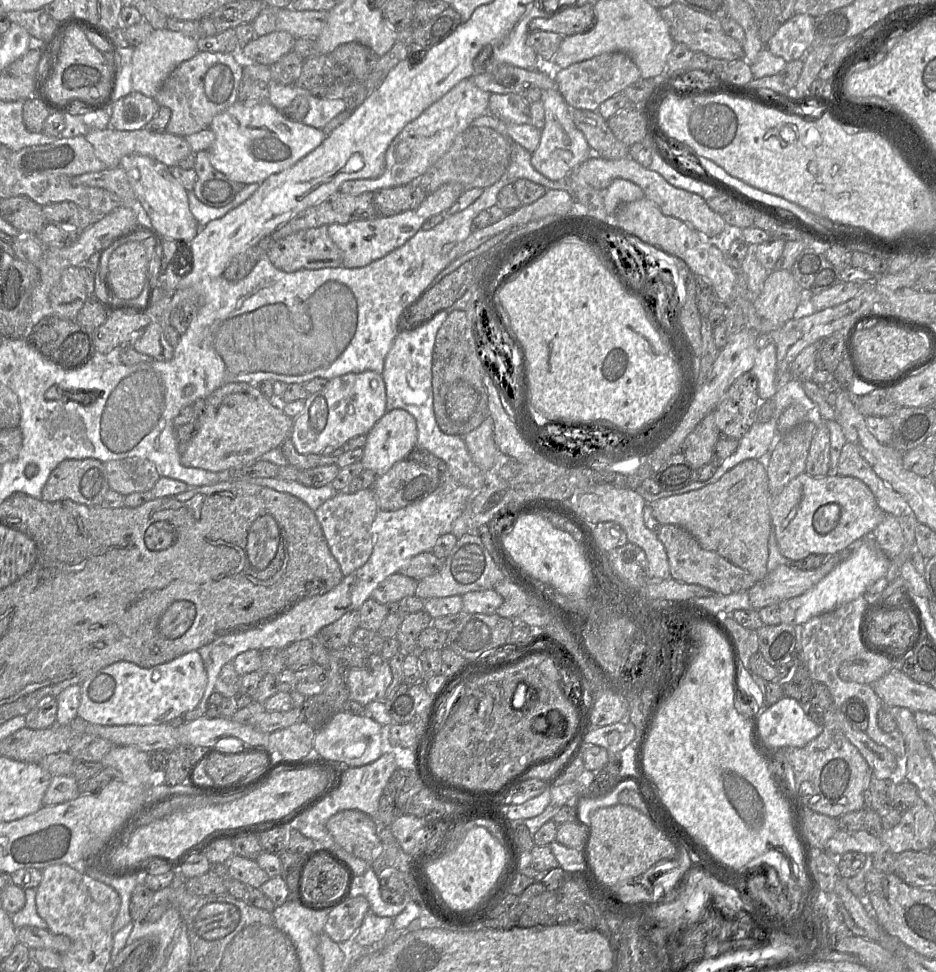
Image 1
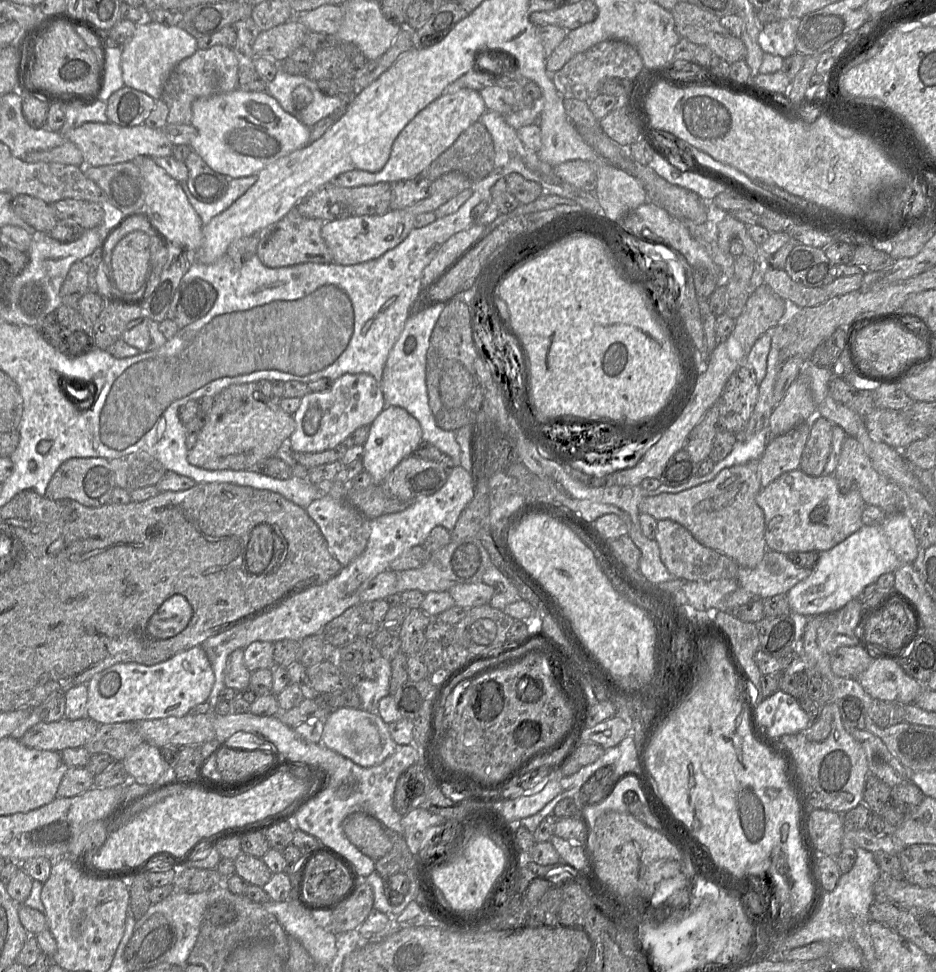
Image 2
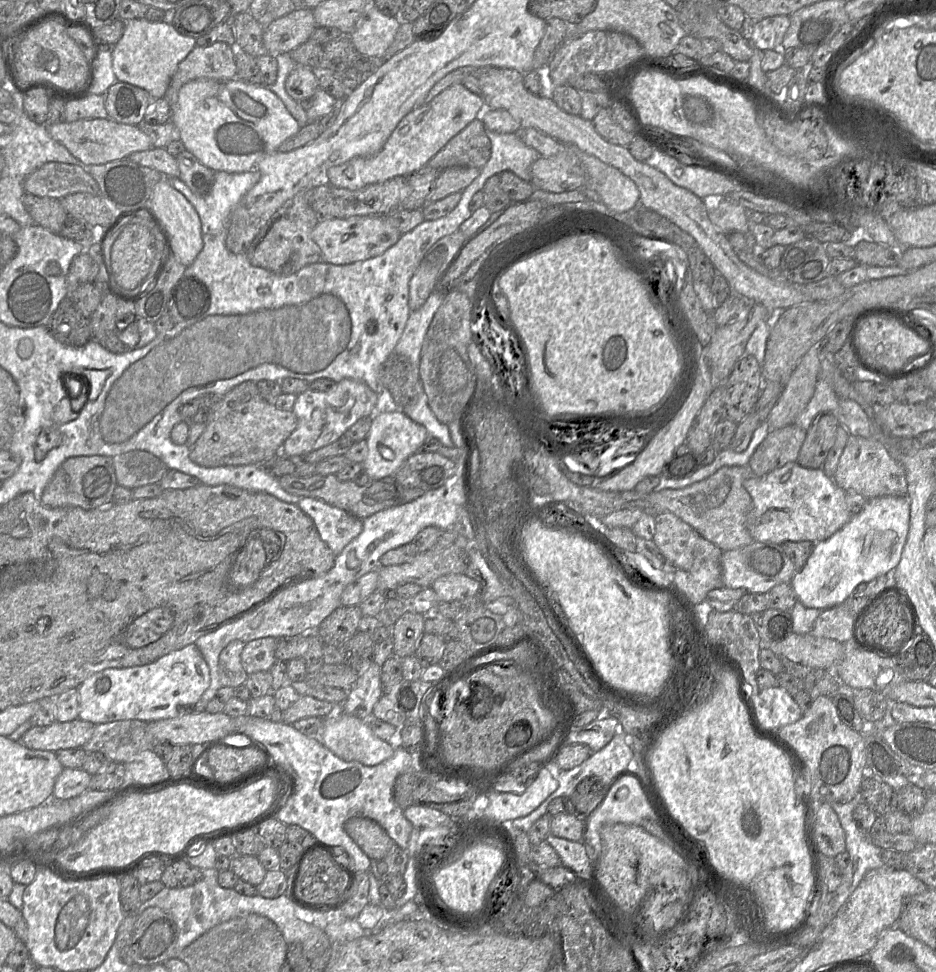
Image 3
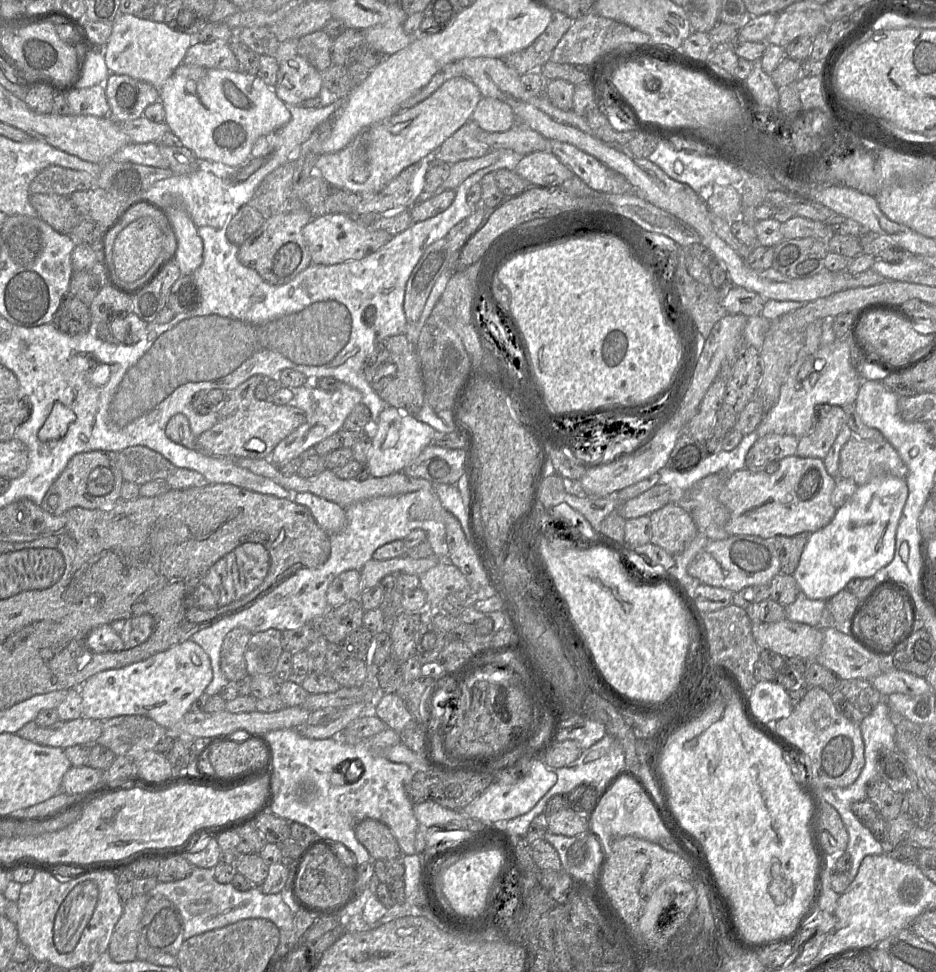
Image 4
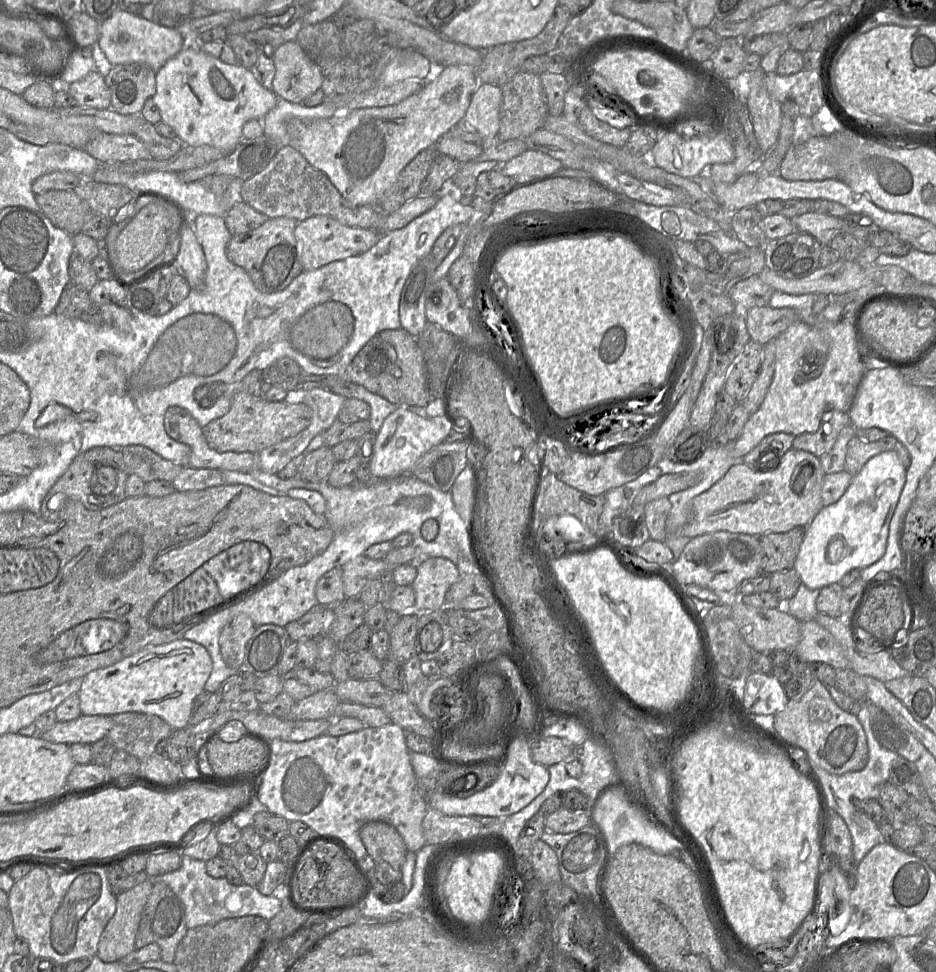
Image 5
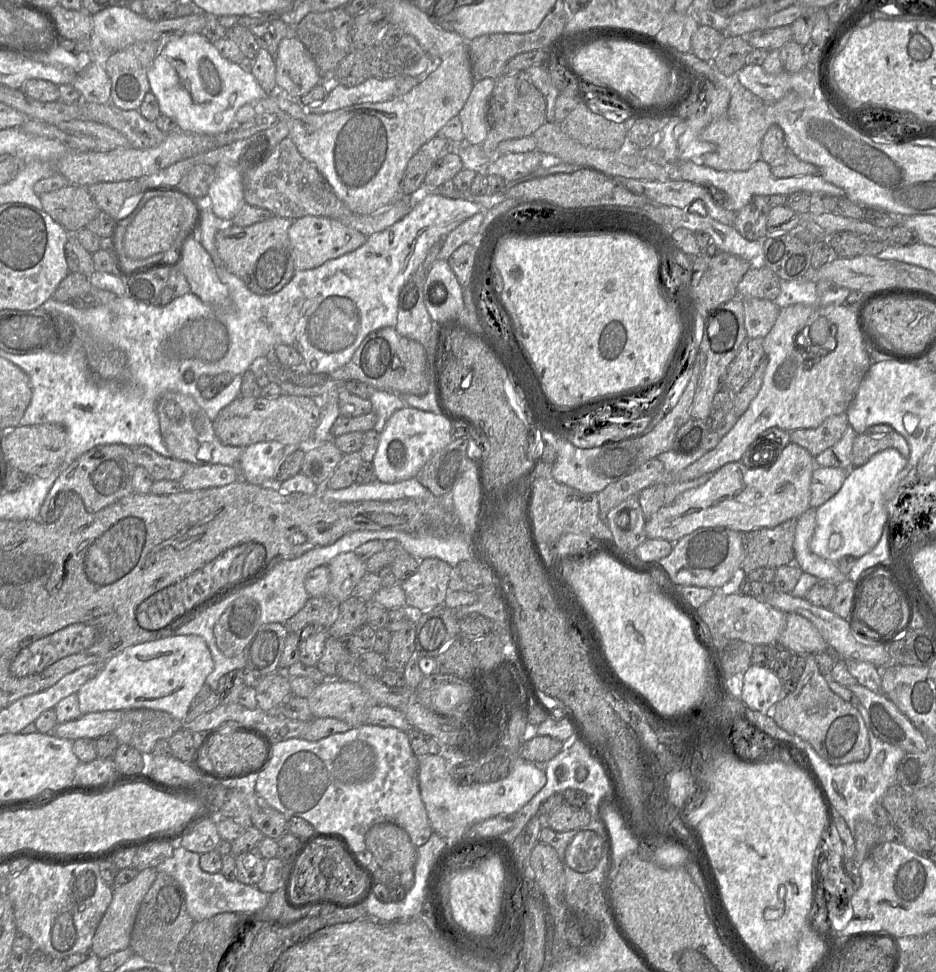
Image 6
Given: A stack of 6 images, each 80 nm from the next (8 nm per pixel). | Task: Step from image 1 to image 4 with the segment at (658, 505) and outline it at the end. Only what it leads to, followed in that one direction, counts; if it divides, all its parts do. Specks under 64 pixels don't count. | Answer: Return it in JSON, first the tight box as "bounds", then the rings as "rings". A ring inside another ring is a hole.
{"bounds":[676,475,731,540],"rings":[[[731,475],[706,476],[688,489],[676,503],[691,515],[698,533],[709,540],[724,540],[729,537],[725,531],[729,512],[719,501],[719,494]]]}

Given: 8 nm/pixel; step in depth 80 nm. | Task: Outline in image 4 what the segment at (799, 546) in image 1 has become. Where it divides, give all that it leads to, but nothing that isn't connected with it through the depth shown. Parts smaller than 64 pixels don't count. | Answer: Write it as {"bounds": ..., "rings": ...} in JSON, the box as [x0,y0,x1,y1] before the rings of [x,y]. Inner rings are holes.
{"bounds":[719,455,837,539],"rings":[[[797,455],[773,462],[762,472],[752,472],[747,468],[735,471],[727,479],[719,494],[719,501],[729,512],[725,531],[729,536],[746,535],[762,539],[790,537],[800,533],[811,534],[818,531],[829,524],[836,513],[837,509],[831,503],[835,483],[835,477],[828,474],[822,459],[802,458]]]}

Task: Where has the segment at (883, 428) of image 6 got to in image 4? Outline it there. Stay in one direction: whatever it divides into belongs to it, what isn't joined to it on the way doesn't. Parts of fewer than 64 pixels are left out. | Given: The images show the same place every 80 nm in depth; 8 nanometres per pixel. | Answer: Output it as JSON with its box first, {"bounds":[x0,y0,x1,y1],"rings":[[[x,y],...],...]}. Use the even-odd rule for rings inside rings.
{"bounds":[838,402,907,486],"rings":[[[855,402],[842,408],[845,411],[845,423],[851,429],[853,436],[841,449],[838,477],[852,479],[858,486],[866,484],[873,477],[880,474],[891,474],[906,478],[907,467],[896,449],[884,438],[879,430],[863,423],[857,413]]]}

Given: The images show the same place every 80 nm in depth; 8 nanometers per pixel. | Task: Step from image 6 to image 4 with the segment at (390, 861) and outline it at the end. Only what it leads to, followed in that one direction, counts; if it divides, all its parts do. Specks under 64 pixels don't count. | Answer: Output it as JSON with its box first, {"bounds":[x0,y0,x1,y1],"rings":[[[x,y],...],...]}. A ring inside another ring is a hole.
{"bounds":[355,819,401,860],"rings":[[[364,819],[356,825],[355,836],[368,851],[372,860],[401,858],[401,849],[395,836],[380,821]]]}

